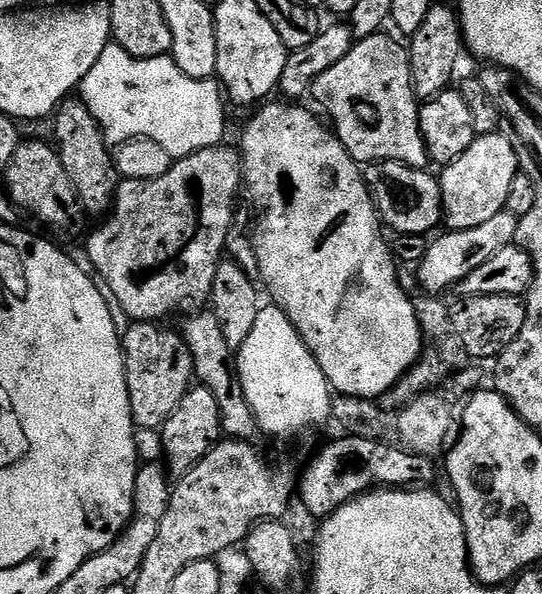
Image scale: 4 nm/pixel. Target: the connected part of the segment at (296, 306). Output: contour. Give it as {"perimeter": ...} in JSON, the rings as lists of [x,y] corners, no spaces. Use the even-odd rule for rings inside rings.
{"perimeter":[[[286,100],[274,101],[267,101],[257,111],[259,114],[247,124],[246,131],[242,134],[242,146],[240,145],[244,190],[245,193],[250,193],[250,198],[254,201],[254,210],[258,213],[258,223],[254,226],[254,262],[258,265],[259,274],[257,277],[260,282],[262,277],[261,285],[264,290],[266,285],[267,292],[274,297],[271,298],[273,305],[279,306],[285,312],[296,332],[304,340],[304,344],[312,352],[314,359],[320,364],[326,381],[330,383],[331,391],[377,400],[392,389],[422,356],[421,326],[411,302],[411,295],[409,293],[406,295],[402,291],[402,286],[398,283],[399,267],[396,265],[391,243],[385,242],[381,232],[378,231],[380,218],[376,213],[374,201],[370,199],[370,189],[366,187],[363,167],[354,161],[354,157],[344,148],[338,135],[321,117],[318,119],[316,115],[309,114],[302,104],[291,104]]]}

